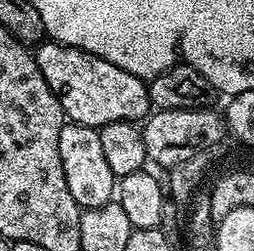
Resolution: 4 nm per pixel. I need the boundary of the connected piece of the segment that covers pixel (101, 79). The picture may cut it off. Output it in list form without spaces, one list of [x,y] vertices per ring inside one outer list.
[[[51,39],[35,46],[34,56],[50,91],[54,91],[58,103],[64,108],[68,121],[99,127],[115,121],[139,122],[149,116],[150,102],[145,78],[130,75],[130,71],[122,71],[122,67],[114,67],[114,63],[98,59],[98,55],[90,55],[78,47],[61,45]]]

